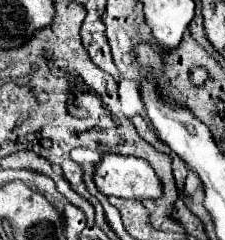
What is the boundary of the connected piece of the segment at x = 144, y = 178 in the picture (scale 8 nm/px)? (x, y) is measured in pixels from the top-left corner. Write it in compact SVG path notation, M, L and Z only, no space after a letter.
M103 154L95 166L93 182L105 196L153 200L161 196L161 182L149 162L133 156Z

